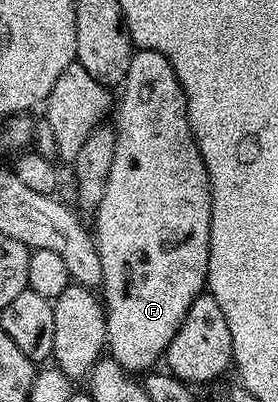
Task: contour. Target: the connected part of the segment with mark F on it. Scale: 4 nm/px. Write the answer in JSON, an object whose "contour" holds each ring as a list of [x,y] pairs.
{"contour":[[[135,50],[132,57],[132,65],[128,65],[128,77],[120,88],[122,100],[117,100],[116,115],[118,111],[118,123],[116,122],[116,153],[112,157],[112,169],[108,173],[108,185],[104,188],[104,198],[100,201],[98,210],[93,212],[94,227],[92,236],[94,244],[100,253],[100,269],[102,270],[102,286],[100,298],[106,309],[106,346],[109,358],[115,359],[127,373],[146,373],[155,366],[154,363],[166,354],[166,346],[176,337],[192,301],[196,301],[198,295],[207,290],[206,274],[208,273],[208,253],[210,252],[210,178],[206,172],[206,166],[202,160],[200,149],[194,140],[194,134],[188,121],[188,109],[184,89],[164,53]]]}

